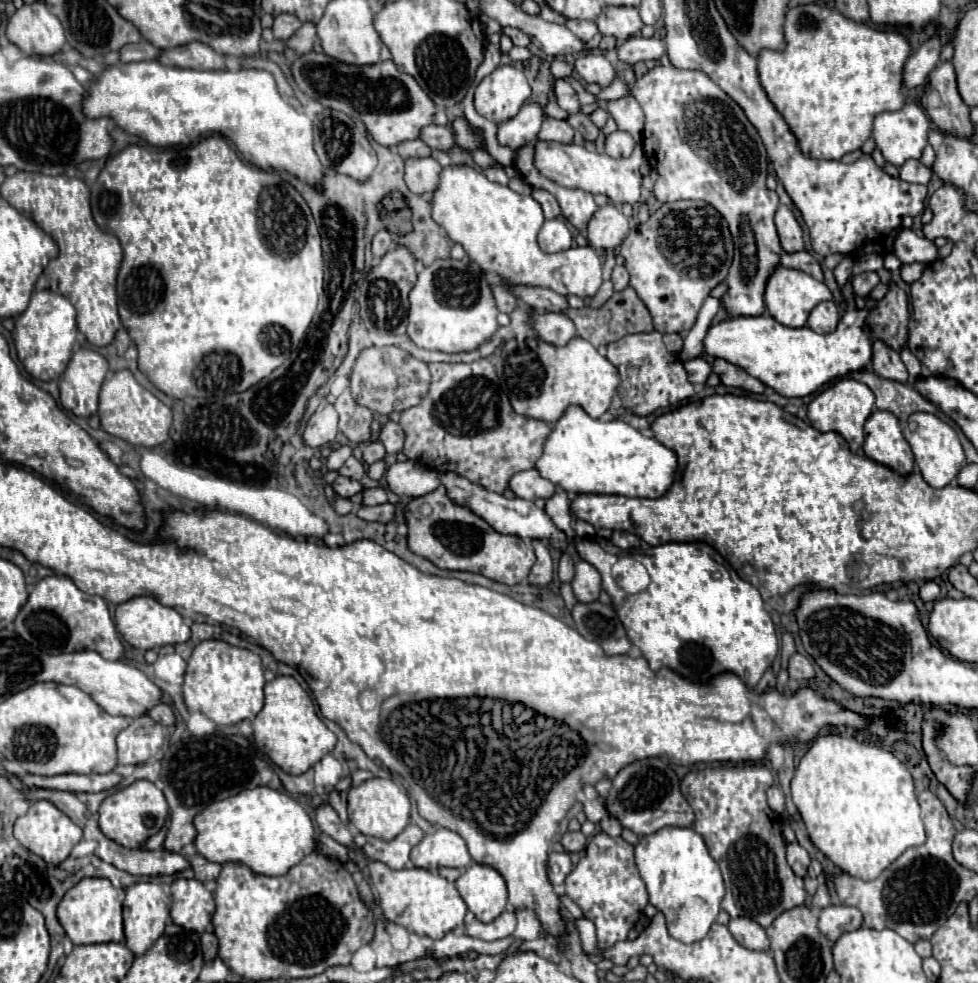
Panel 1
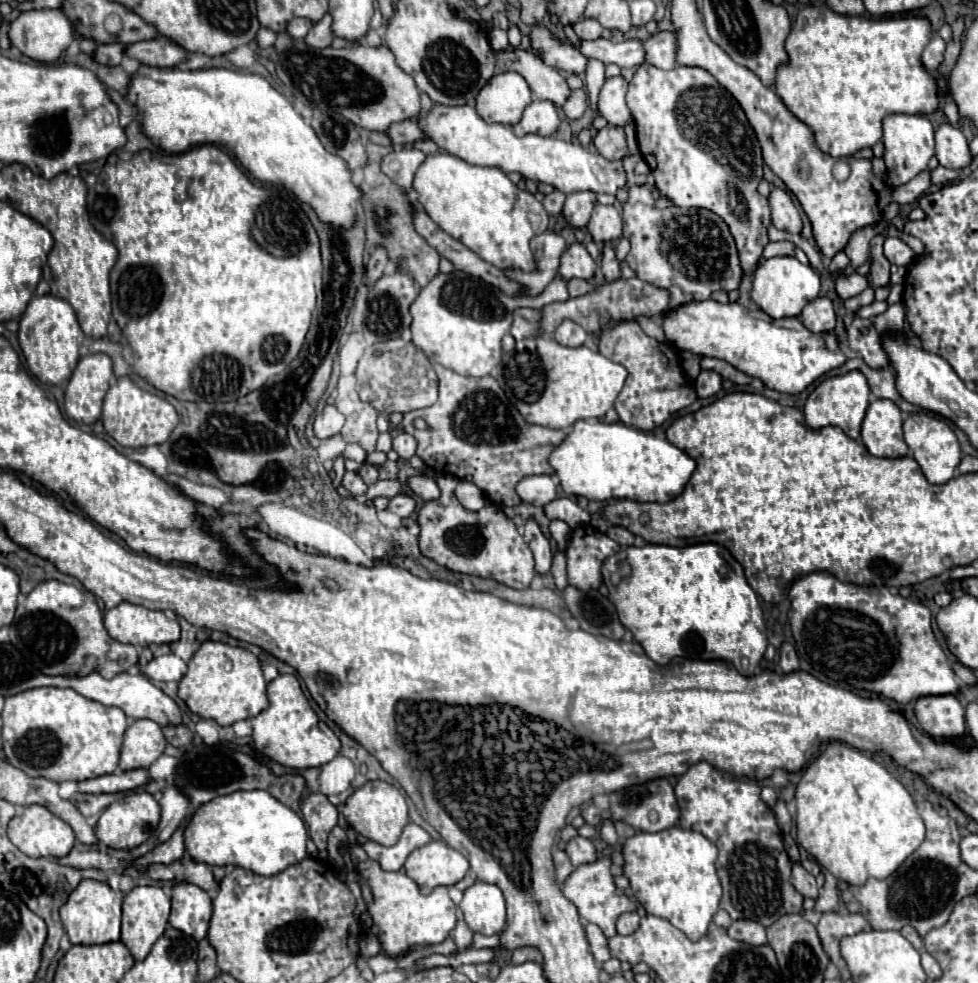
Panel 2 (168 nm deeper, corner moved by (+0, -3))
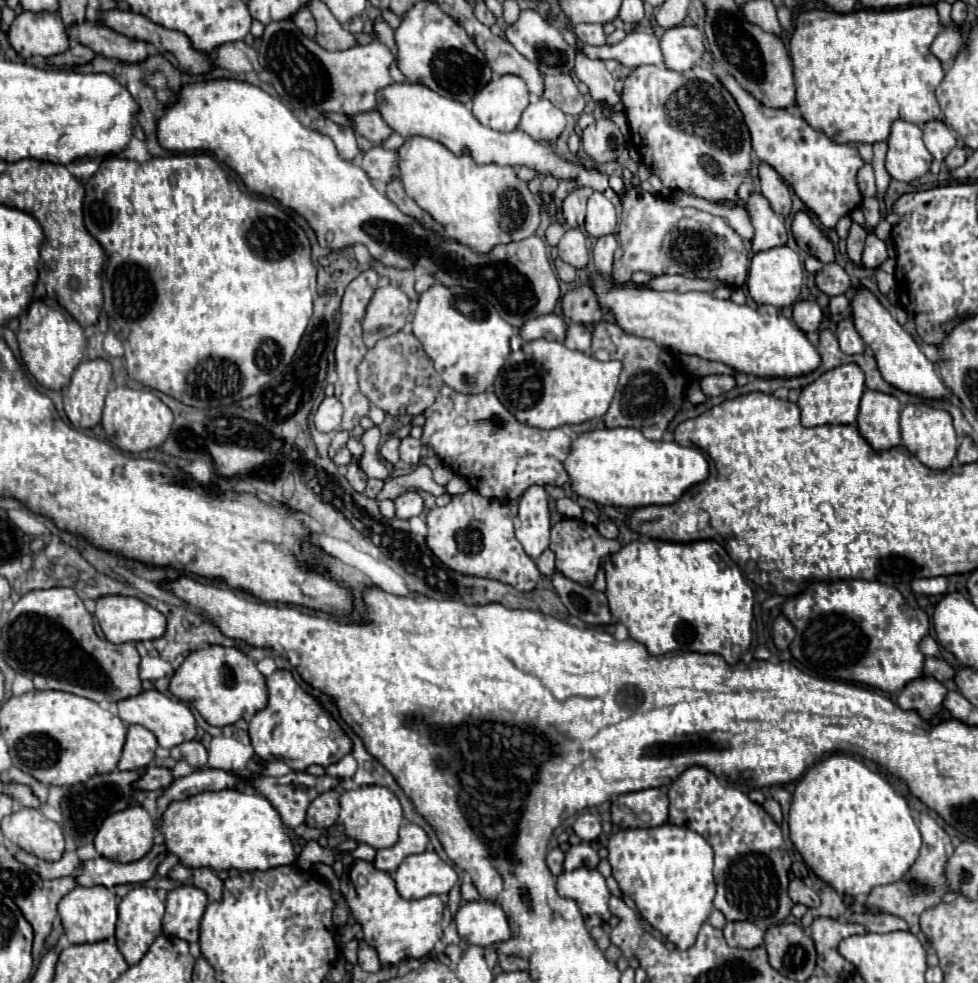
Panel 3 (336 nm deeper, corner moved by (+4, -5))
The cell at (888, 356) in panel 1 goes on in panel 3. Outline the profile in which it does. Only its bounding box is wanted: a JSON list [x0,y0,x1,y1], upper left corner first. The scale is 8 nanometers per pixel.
[836,319,866,355]

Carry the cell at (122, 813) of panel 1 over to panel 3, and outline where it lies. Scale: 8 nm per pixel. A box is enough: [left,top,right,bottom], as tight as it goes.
[96,805,154,863]

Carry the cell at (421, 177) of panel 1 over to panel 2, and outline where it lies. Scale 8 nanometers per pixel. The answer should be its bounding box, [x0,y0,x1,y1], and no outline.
[380,149,426,189]

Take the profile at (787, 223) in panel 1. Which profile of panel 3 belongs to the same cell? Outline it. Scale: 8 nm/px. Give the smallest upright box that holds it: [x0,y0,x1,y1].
[760,163,792,217]

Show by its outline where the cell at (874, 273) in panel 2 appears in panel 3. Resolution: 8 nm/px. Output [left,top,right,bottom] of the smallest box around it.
[846,223,866,267]

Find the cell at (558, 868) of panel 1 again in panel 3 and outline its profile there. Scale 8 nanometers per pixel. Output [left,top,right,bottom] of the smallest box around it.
[546,849,564,875]

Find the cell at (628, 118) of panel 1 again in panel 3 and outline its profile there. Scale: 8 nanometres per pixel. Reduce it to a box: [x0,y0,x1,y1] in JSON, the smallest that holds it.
[574,53,620,105]

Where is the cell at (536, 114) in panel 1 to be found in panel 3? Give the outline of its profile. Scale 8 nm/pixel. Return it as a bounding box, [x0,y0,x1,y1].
[518,99,566,141]

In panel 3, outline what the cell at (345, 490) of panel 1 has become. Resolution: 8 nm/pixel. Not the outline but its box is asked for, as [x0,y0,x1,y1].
[346,461,368,493]

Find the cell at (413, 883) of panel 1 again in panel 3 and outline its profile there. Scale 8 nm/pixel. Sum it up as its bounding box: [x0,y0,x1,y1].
[350,861,444,965]

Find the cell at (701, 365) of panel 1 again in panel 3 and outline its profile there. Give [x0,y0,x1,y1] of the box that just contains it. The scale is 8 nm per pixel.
[700,375,734,397]

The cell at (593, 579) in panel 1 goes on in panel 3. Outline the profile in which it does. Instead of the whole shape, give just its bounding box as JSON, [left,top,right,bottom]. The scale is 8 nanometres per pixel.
[550,519,620,585]

